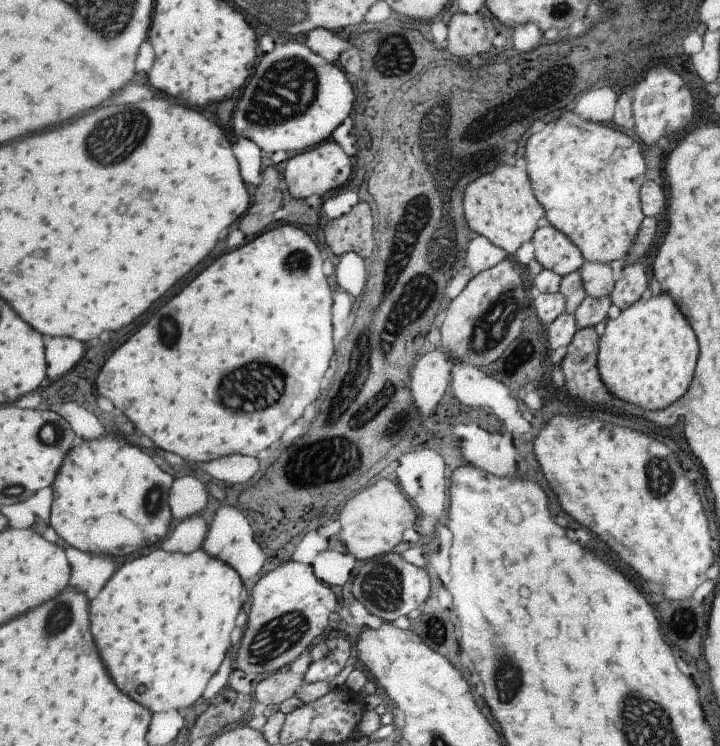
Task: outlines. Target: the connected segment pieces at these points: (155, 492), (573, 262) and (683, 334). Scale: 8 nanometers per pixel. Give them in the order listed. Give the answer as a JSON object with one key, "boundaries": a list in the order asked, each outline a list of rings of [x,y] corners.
{"boundaries":[[[[113,434],[99,442],[81,444],[69,454],[69,458],[65,458],[62,468],[52,486],[55,502],[50,525],[67,545],[91,554],[133,556],[145,546],[157,544],[167,536],[174,518],[171,514],[170,490],[176,478],[161,470],[147,452],[125,444],[123,438]]],[[[547,222],[537,230],[532,242],[535,260],[556,275],[564,277],[573,274],[587,262],[581,249],[566,234]]],[[[662,291],[657,297],[652,297],[646,302],[637,301],[619,318],[606,323],[605,332],[600,340],[598,369],[601,380],[612,395],[629,400],[631,404],[646,411],[662,411],[689,392],[689,384],[693,382],[697,368],[697,358],[699,342],[693,328],[689,326],[687,318],[673,302],[673,298]]]]}

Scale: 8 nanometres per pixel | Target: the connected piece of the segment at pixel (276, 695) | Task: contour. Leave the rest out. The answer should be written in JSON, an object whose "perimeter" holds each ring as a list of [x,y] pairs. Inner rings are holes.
{"perimeter":[[[291,669],[277,671],[257,684],[254,699],[264,706],[283,704],[297,694],[305,683],[305,677],[305,674],[293,672]]]}

